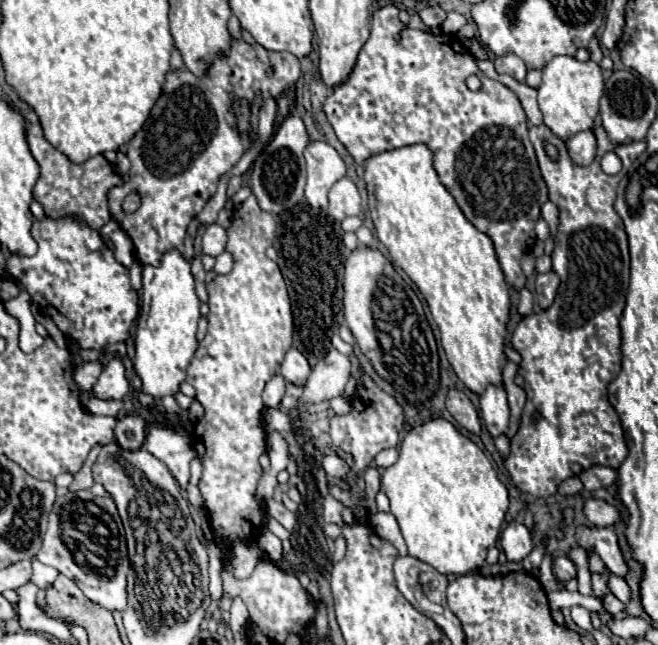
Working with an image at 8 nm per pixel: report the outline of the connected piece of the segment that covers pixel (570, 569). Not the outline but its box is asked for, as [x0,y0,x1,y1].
[553,556,577,582]

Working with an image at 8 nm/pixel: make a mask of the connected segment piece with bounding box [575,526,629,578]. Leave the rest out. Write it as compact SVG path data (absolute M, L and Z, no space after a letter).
M577 526L575 538L577 538L577 544L583 546L585 550L593 548L613 574L617 574L621 578L625 578L629 574L629 566L623 558L623 550L619 548L617 534L613 528Z

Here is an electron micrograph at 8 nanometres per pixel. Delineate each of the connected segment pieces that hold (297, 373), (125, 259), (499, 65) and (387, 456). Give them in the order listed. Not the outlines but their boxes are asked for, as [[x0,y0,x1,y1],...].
[[281,348,311,386],[111,230,135,266],[495,54,527,82],[375,448,397,468]]

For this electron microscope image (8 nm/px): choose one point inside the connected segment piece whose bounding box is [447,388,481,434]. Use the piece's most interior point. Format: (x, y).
(460, 406)

